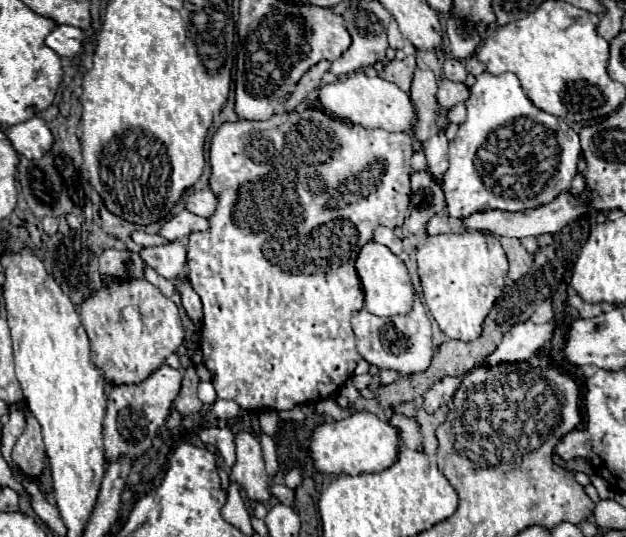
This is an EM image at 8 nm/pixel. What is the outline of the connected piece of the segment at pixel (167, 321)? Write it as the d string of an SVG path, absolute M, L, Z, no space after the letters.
M144 278L126 284L108 280L82 302L80 318L92 344L92 360L106 372L106 380L112 384L142 382L184 342L178 306Z

